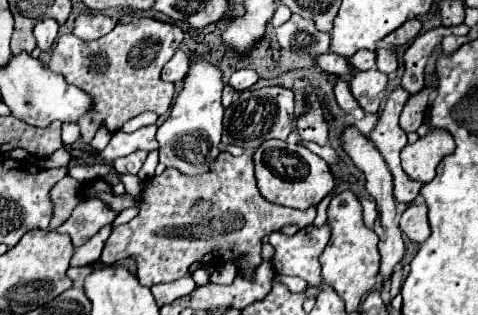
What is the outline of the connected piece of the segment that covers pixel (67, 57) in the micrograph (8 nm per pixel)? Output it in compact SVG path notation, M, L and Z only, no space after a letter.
M129 18L121 20L107 36L93 42L85 42L75 34L57 38L49 68L61 74L67 84L73 84L93 96L93 110L77 123L83 142L91 142L103 123L109 126L109 130L119 130L127 120L145 110L159 116L169 110L175 84L161 80L161 70L165 62L173 58L183 38L185 30L175 24L157 22L157 36L153 36L147 30L147 24L135 24Z

